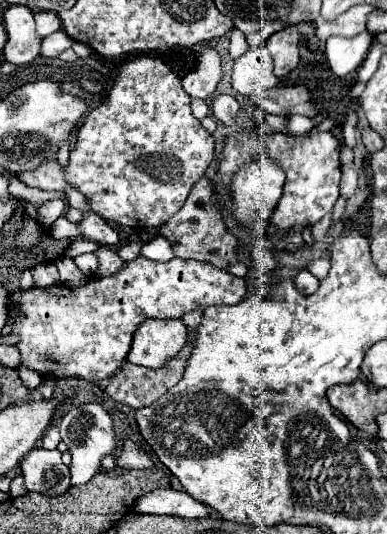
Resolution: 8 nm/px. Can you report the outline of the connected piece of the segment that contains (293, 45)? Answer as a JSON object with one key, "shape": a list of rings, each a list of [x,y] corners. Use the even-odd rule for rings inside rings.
{"shape":[[[298,24],[298,26],[286,26],[284,30],[280,30],[278,34],[272,34],[266,40],[266,48],[274,60],[274,74],[278,78],[286,76],[290,70],[294,70],[298,66],[298,44],[302,36],[310,38],[312,28]]]}

